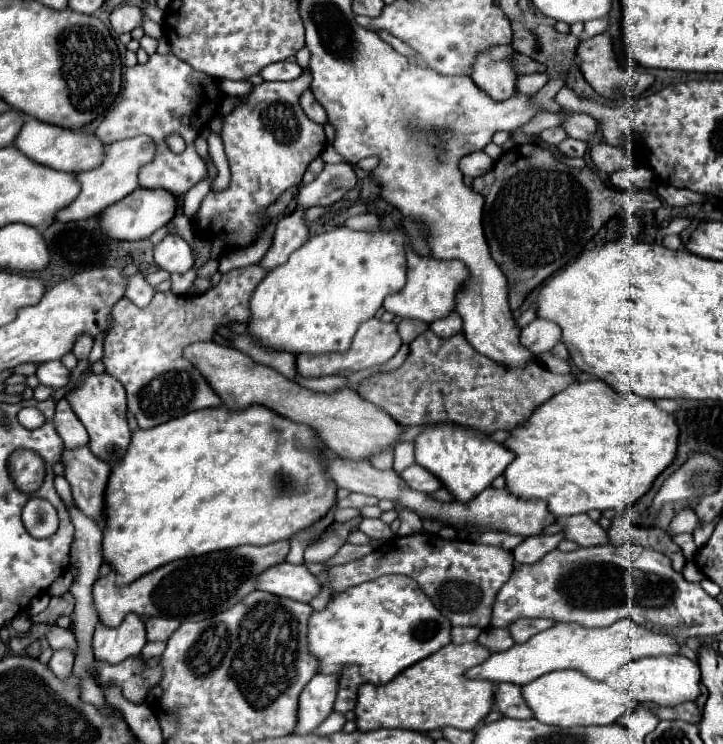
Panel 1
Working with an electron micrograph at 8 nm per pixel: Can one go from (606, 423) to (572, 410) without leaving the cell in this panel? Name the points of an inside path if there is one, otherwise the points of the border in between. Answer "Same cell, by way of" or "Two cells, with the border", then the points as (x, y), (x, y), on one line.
Same cell, by way of (587, 421)

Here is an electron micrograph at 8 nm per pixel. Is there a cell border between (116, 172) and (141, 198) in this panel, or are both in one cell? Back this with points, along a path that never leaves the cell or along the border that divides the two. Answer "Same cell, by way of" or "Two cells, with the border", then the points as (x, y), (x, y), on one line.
Two cells, with the border (97, 217), (109, 205), (117, 203), (117, 201), (120, 201), (139, 187)

